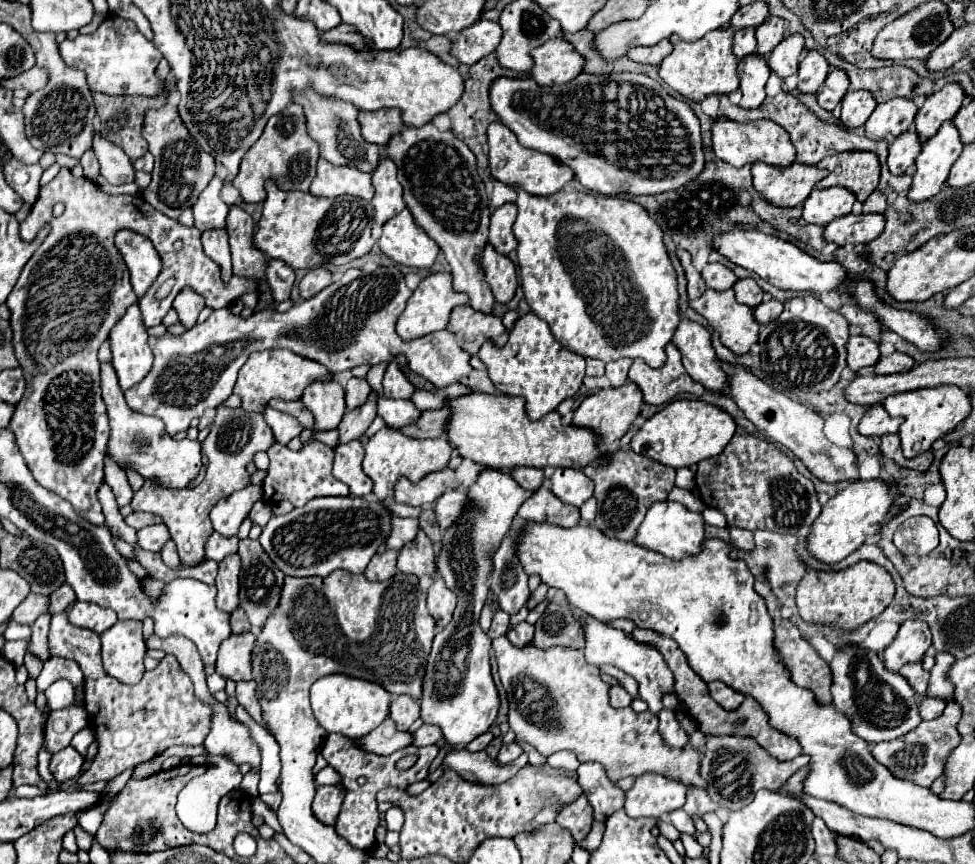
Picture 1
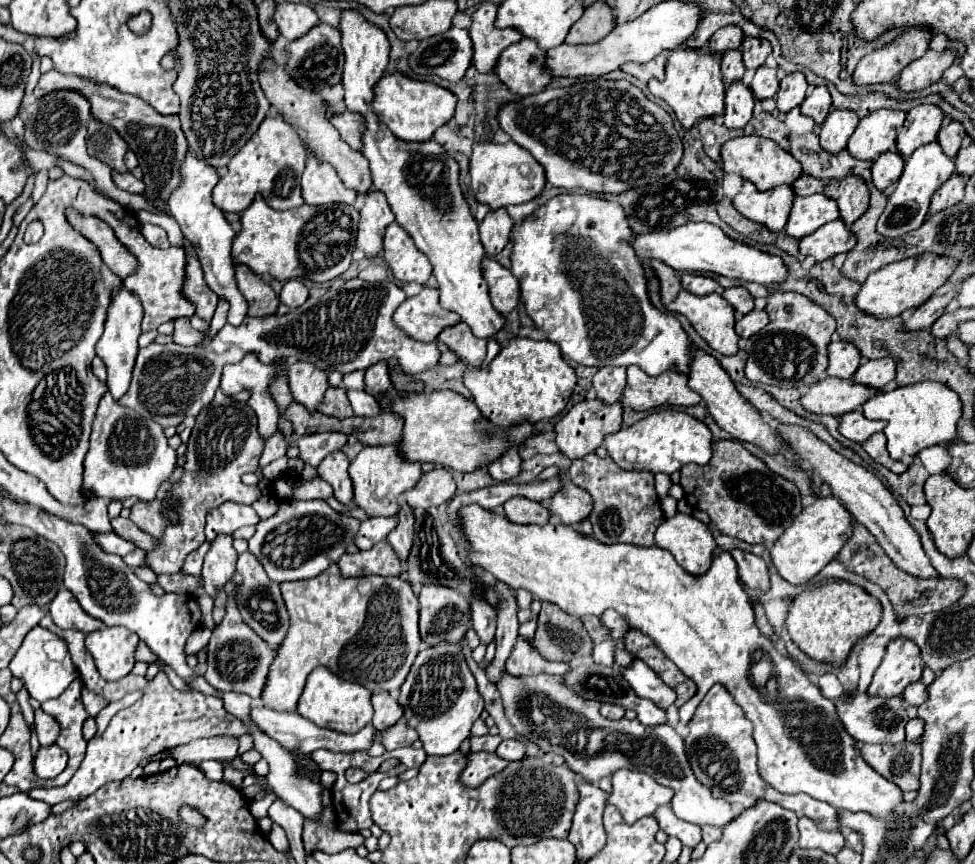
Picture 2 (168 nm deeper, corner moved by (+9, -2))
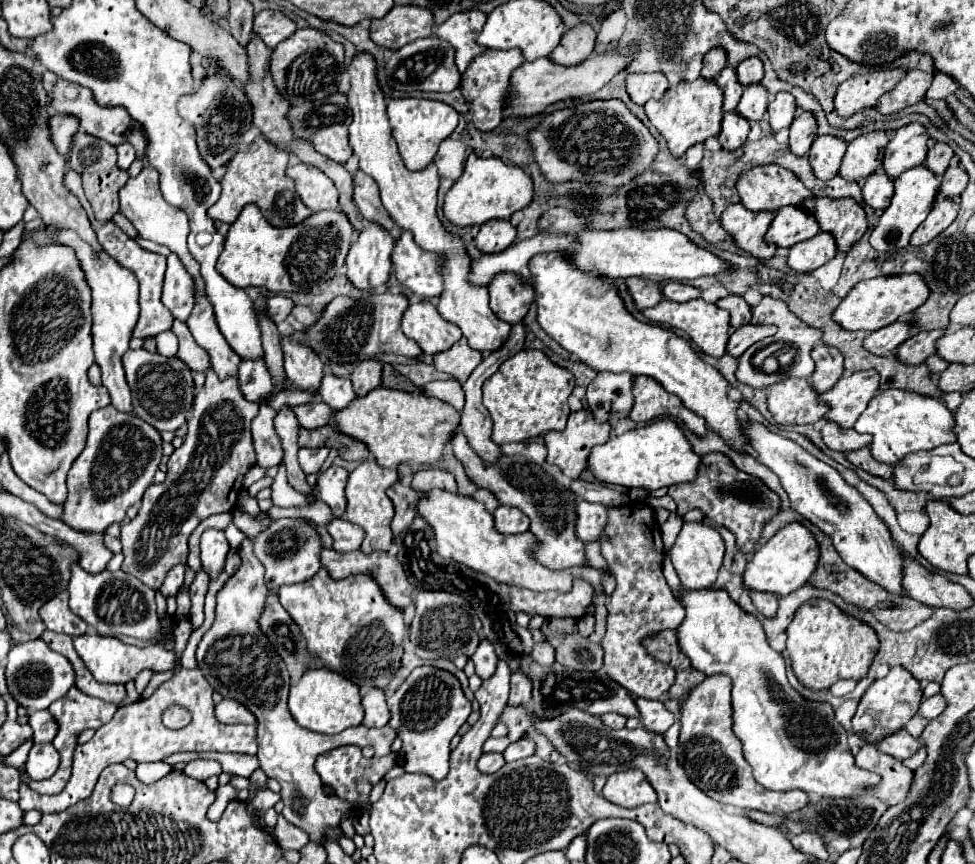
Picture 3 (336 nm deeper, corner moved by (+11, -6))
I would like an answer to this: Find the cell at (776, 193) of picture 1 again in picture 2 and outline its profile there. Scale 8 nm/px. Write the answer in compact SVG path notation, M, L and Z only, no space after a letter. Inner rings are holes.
M744 180L744 186L740 194L734 196L732 204L742 216L748 216L750 220L756 220L776 232L788 222L794 198L796 192L792 186L784 184L760 192L750 180Z

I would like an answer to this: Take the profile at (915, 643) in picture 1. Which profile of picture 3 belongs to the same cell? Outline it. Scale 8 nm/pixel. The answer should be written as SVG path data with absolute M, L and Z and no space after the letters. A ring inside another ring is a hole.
M890 668L888 676L876 680L862 696L858 710L852 718L852 732L856 736L862 736L868 744L880 742L882 738L902 730L914 718L914 714L920 708L920 700L922 700L920 682L914 680L914 676L906 672L906 668Z

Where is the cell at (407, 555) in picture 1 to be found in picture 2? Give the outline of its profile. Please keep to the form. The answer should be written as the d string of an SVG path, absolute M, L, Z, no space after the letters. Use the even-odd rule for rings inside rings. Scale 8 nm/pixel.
M402 502L402 508L398 512L398 526L388 536L388 542L394 548L394 552L396 552L396 556L400 558L402 564L408 562L408 556L410 556L410 550L412 550L412 534L414 534L412 508Z

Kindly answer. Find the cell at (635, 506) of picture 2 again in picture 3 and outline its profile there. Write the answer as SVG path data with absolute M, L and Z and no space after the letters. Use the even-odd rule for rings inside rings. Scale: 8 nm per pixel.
M630 502L622 508L608 508L608 516L606 536L602 536L600 546L602 556L616 576L616 592L606 602L608 620L606 636L602 640L604 672L630 694L660 700L674 684L676 672L670 664L658 662L652 654L648 654L642 642L646 636L658 634L666 628L678 630L686 610L680 602L676 602L662 576L664 546L660 526L654 520L654 510L648 504Z

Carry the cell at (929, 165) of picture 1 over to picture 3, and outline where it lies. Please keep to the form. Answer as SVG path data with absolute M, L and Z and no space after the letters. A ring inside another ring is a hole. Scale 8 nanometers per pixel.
M924 164L902 172L902 176L898 176L898 180L894 180L894 196L892 196L890 206L882 212L878 226L870 234L872 248L876 248L880 252L892 252L898 248L906 248L912 232L926 220L928 212L932 210L938 188L940 188L940 178L930 174L930 170L924 168Z

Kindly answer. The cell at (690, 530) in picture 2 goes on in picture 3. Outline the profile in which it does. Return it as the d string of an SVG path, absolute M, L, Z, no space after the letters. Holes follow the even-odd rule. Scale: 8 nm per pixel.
M698 522L698 524L684 524L678 540L674 544L674 548L670 550L670 558L672 564L676 568L676 574L682 582L682 588L688 590L704 590L704 588L712 588L718 576L718 570L722 566L722 558L724 558L724 540L722 536L708 524Z

